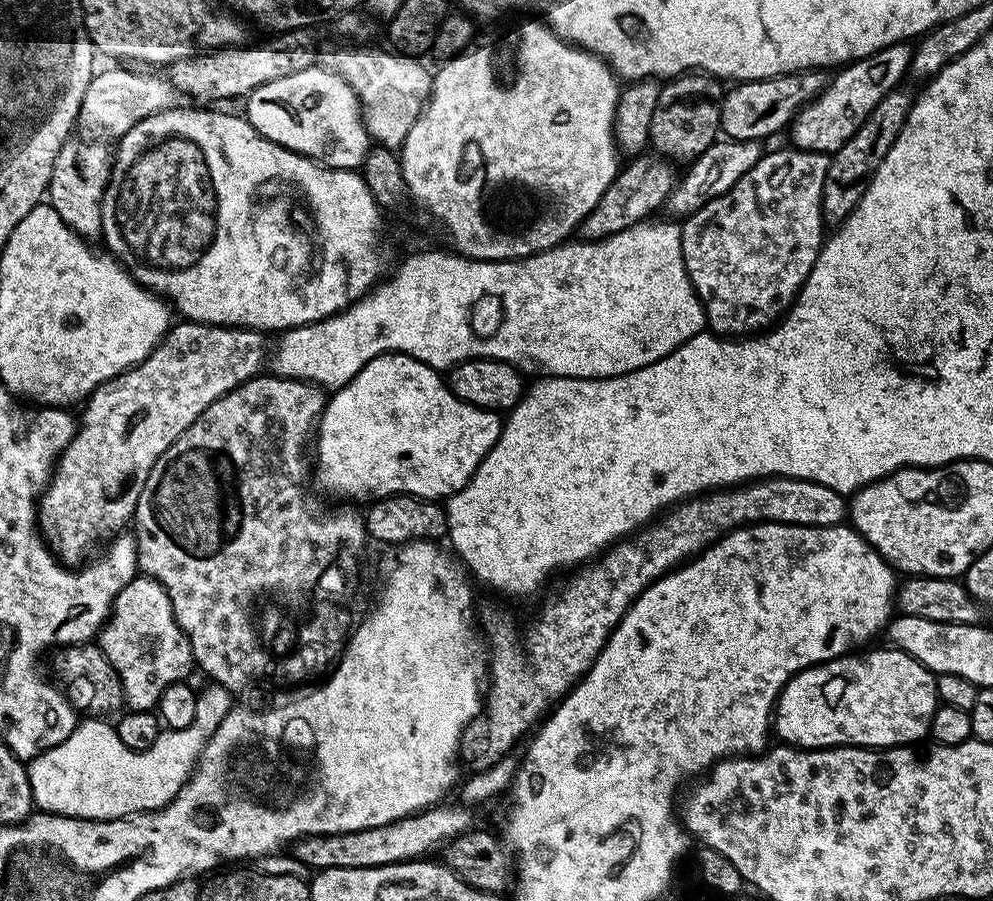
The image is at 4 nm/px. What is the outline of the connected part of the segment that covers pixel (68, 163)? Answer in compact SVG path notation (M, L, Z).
M69 138L62 146L58 158L54 158L54 174L50 174L47 203L52 205L53 210L85 241L101 235L102 226L102 202L104 191L108 185L108 179L112 177L112 160L110 148L99 144L96 140L76 140Z

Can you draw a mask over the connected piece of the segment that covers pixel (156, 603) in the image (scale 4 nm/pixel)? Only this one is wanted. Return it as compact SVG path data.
M143 574L135 576L117 594L115 602L112 603L112 611L108 613L108 619L98 633L98 643L106 658L110 658L110 666L118 670L118 678L122 678L124 703L133 712L155 709L166 686L187 681L188 671L193 671L194 668L190 642L174 618L174 610L170 606L166 590L157 580Z

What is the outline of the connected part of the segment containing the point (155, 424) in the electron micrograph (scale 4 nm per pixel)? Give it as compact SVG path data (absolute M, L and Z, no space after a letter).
M191 322L173 323L169 327L168 332L158 342L148 357L142 362L138 362L133 368L127 368L122 374L118 374L114 378L104 381L103 384L97 386L92 391L91 396L87 397L86 403L83 405L84 413L79 413L78 424L75 436L64 447L64 451L60 453L60 459L56 462L56 467L52 469L52 478L48 482L47 488L40 493L38 497L38 527L40 535L44 537L49 548L56 553L57 557L65 565L76 566L85 559L84 555L95 546L99 540L107 541L109 538L115 537L117 534L123 533L124 528L129 527L130 521L136 515L136 507L138 506L138 494L142 494L142 486L146 486L146 478L150 478L150 470L154 466L154 462L158 459L167 448L174 443L180 435L182 435L193 422L207 410L218 398L222 398L230 390L234 390L240 384L245 384L247 380L261 375L263 366L266 364L266 348L264 352L265 337L261 333L250 328L230 328L223 324L193 324Z

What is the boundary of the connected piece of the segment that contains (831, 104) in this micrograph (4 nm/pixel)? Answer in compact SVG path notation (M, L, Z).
M908 42L891 44L866 58L841 67L835 73L837 76L825 83L823 92L808 101L792 117L791 147L800 148L804 152L837 152L852 137L854 130L866 122L866 114L870 114L870 110L874 110L874 106L878 106L886 94L901 87L900 79L909 75L912 49L913 45Z

